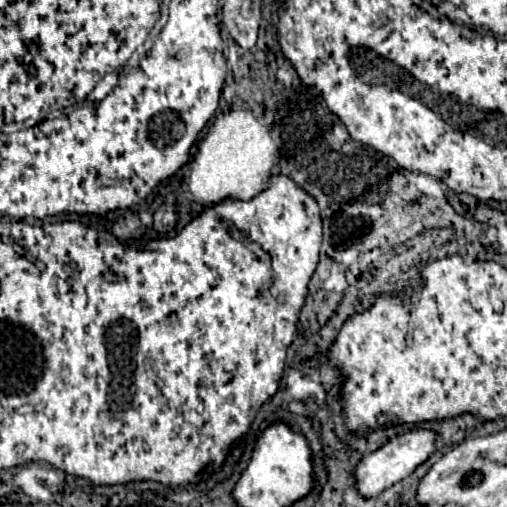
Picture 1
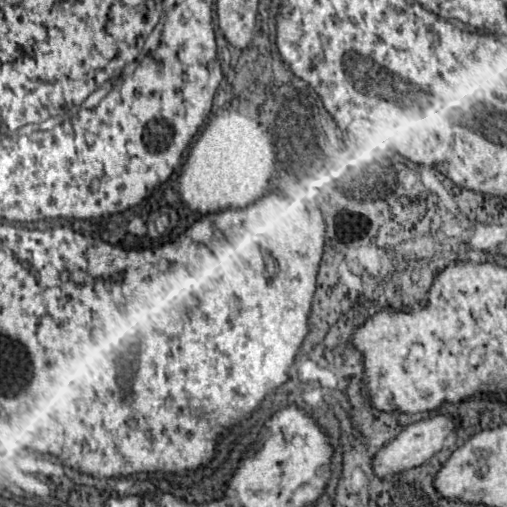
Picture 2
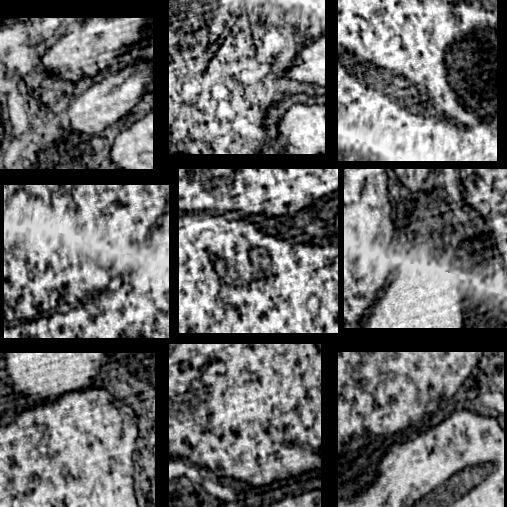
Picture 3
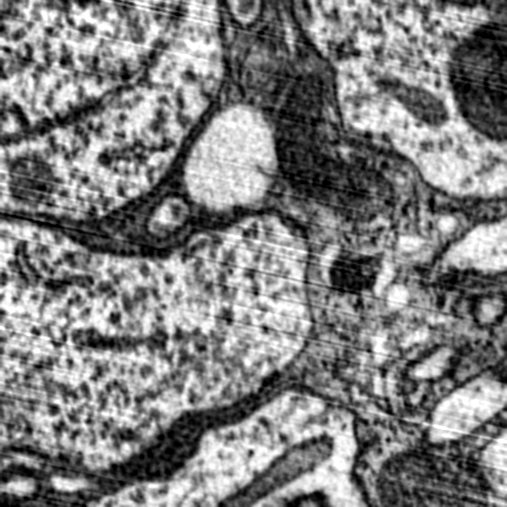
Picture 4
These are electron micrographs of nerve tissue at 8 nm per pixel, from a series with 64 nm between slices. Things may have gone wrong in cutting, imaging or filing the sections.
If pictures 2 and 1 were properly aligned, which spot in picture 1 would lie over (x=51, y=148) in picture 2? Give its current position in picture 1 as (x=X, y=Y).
(x=57, y=143)

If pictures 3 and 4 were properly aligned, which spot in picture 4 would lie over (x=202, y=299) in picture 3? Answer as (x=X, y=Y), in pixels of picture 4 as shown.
(x=15, y=302)

